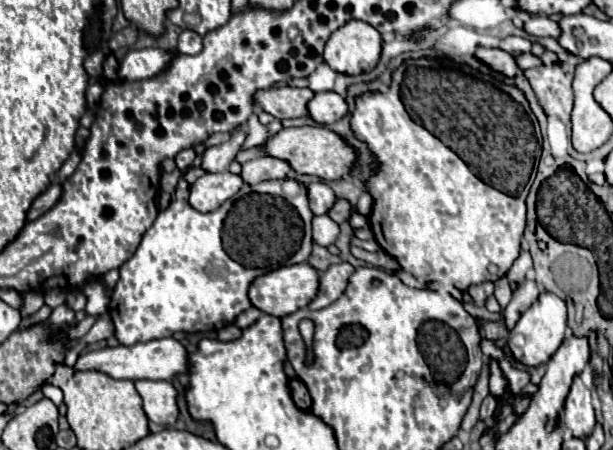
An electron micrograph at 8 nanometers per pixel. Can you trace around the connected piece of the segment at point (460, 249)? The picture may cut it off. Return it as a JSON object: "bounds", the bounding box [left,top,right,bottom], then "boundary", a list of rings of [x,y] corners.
{"bounds":[350,63,538,291],"boundary":[[[403,63],[392,73],[386,93],[366,91],[356,97],[356,109],[350,117],[350,129],[354,137],[368,145],[372,157],[378,163],[378,171],[364,183],[366,191],[374,199],[368,221],[376,241],[400,263],[404,271],[426,283],[438,281],[442,285],[456,285],[458,289],[466,291],[466,287],[474,283],[496,281],[512,267],[520,253],[520,241],[526,227],[526,198],[537,174],[538,161],[534,164],[526,187],[516,197],[504,195],[494,187],[484,185],[474,173],[470,173],[468,165],[452,149],[448,149],[440,139],[408,117],[400,101],[400,85],[405,71]]]}

